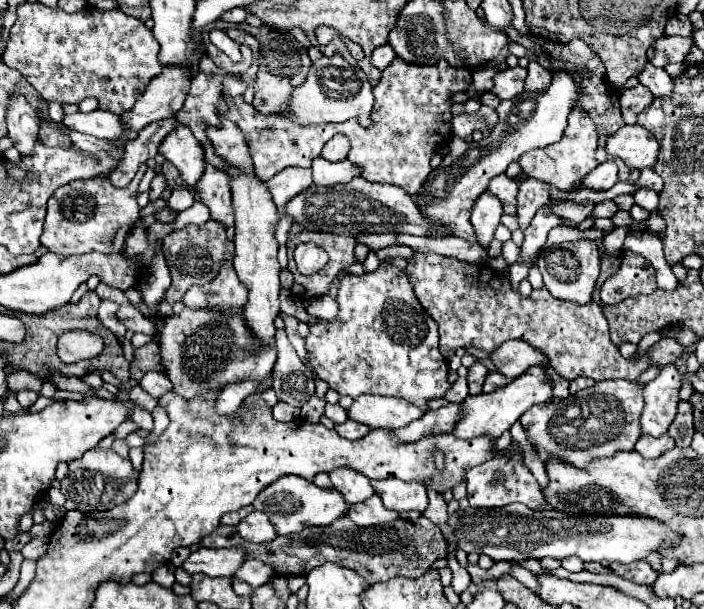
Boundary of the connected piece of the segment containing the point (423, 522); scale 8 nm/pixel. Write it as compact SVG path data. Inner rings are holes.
M347 515L339 517L327 527L307 527L301 533L293 533L287 537L275 537L269 543L249 543L243 541L235 527L219 527L209 537L203 537L201 547L235 547L243 545L247 549L247 559L259 559L275 567L277 573L283 575L307 575L311 569L331 561L341 567L357 571L367 583L383 583L393 577L421 577L437 559L447 557L447 545L437 529L425 515L419 517L417 523L397 519L389 525L375 527L357 527Z

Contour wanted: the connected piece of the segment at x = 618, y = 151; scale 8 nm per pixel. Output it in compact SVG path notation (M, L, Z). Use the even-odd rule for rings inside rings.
M623 125L617 133L607 137L607 155L617 155L629 169L653 167L659 153L657 139L641 125Z

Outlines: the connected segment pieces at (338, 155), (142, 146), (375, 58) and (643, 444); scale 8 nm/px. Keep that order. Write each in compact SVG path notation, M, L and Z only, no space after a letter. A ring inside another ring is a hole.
M337 135L337 137L333 137L323 147L321 157L327 159L327 161L343 161L343 159L347 159L347 153L349 153L349 141L347 141L347 137Z
M163 119L141 129L139 137L125 145L125 157L119 163L119 167L109 175L109 181L115 187L127 187L139 171L139 167L157 155L157 147L169 135L169 131L173 131L173 127L175 119Z
M383 45L383 47L375 49L373 55L371 55L373 67L377 67L377 69L385 69L393 59L395 59L395 51L393 51L391 45Z
M641 435L637 445L635 445L635 451L645 457L645 459L655 459L659 455L663 455L665 451L673 449L675 447L675 441L671 435L661 435L661 437L649 437L649 435Z

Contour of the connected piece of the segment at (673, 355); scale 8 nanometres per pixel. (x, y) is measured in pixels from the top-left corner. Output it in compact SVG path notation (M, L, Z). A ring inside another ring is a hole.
M661 339L653 347L649 347L649 363L655 367L665 367L669 363L675 363L683 353L683 347L673 339Z

